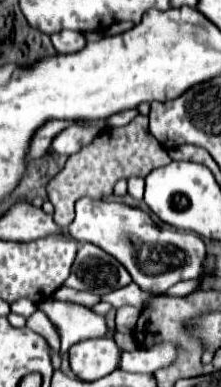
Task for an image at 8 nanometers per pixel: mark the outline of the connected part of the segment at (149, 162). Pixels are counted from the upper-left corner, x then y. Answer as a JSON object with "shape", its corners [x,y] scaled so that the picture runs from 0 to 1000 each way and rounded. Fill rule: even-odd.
{"shape":[[[624,297],[570,328],[471,333],[398,380],[317,401],[290,437],[217,473],[217,514],[244,530],[244,571],[271,587],[308,587],[335,561],[335,525],[362,509],[462,514],[507,504],[507,483],[534,463],[661,457],[688,437],[760,426],[778,411],[751,385],[679,349],[670,302]]]}

